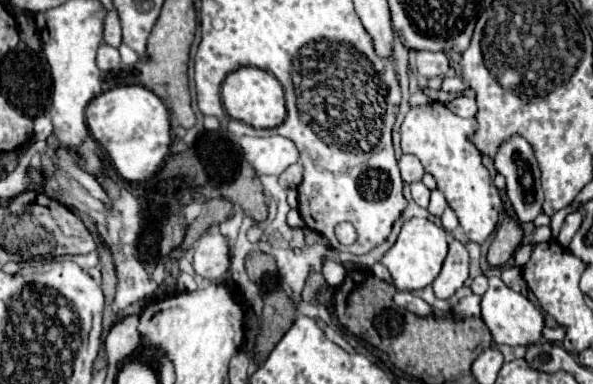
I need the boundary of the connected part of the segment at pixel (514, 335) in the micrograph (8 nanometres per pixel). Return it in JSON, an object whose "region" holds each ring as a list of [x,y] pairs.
{"region":[[[489,277],[489,289],[481,297],[481,317],[489,327],[495,343],[501,345],[531,345],[541,337],[541,329],[545,327],[543,313],[521,293],[509,289],[501,277]]]}

